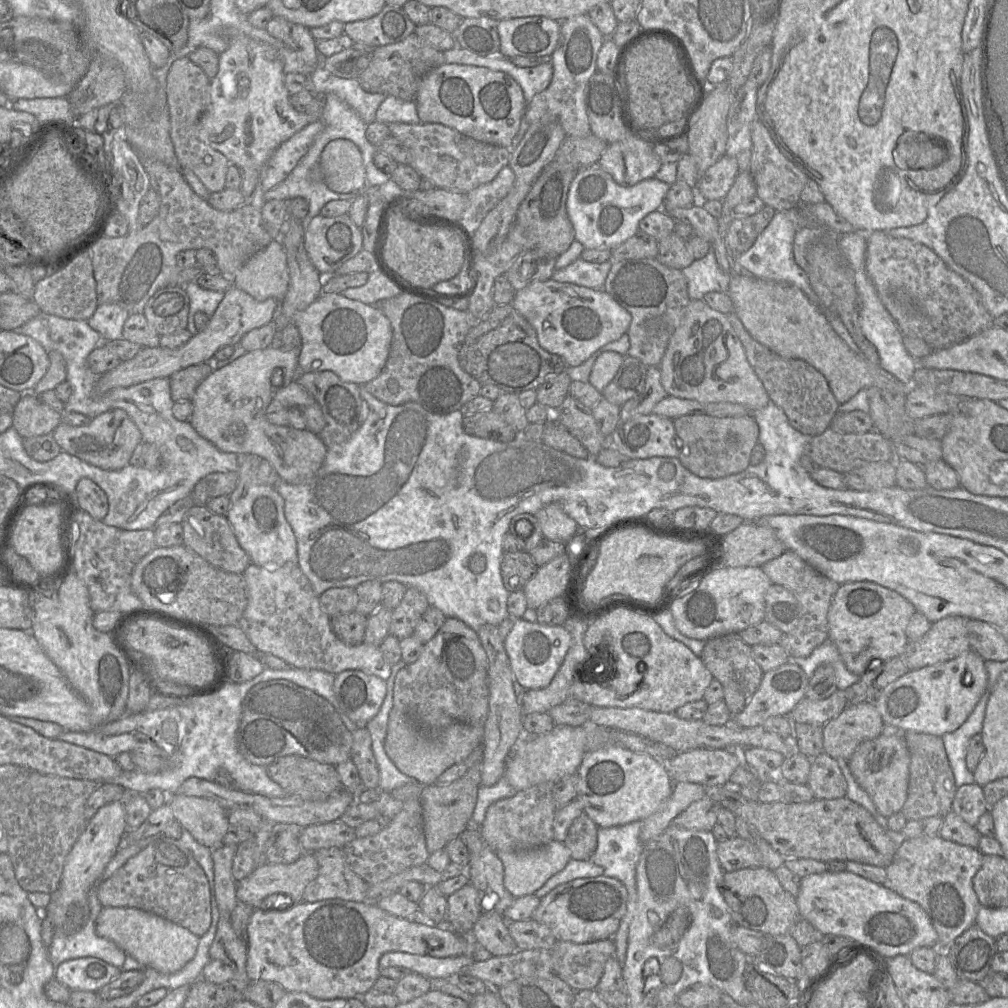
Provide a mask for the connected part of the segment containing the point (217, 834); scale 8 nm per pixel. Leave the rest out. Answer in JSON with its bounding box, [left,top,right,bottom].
[167,794,228,848]

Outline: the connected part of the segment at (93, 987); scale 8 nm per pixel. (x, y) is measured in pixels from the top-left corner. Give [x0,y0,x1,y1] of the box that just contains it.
[54,957,121,992]

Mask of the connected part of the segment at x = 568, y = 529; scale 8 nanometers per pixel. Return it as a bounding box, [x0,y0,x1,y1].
[535,502,577,543]

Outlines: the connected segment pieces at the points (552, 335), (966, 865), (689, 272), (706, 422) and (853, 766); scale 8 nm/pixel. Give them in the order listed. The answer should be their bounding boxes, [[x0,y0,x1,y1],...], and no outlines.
[[511,278,632,367],[883,836,984,950],[682,250,730,300],[672,414,759,479],[848,736,910,818]]

